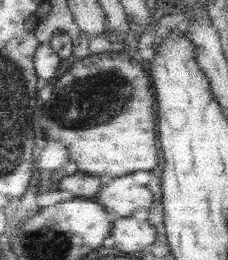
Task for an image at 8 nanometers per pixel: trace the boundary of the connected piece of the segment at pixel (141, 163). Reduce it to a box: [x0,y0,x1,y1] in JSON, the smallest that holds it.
[47,48,159,180]

